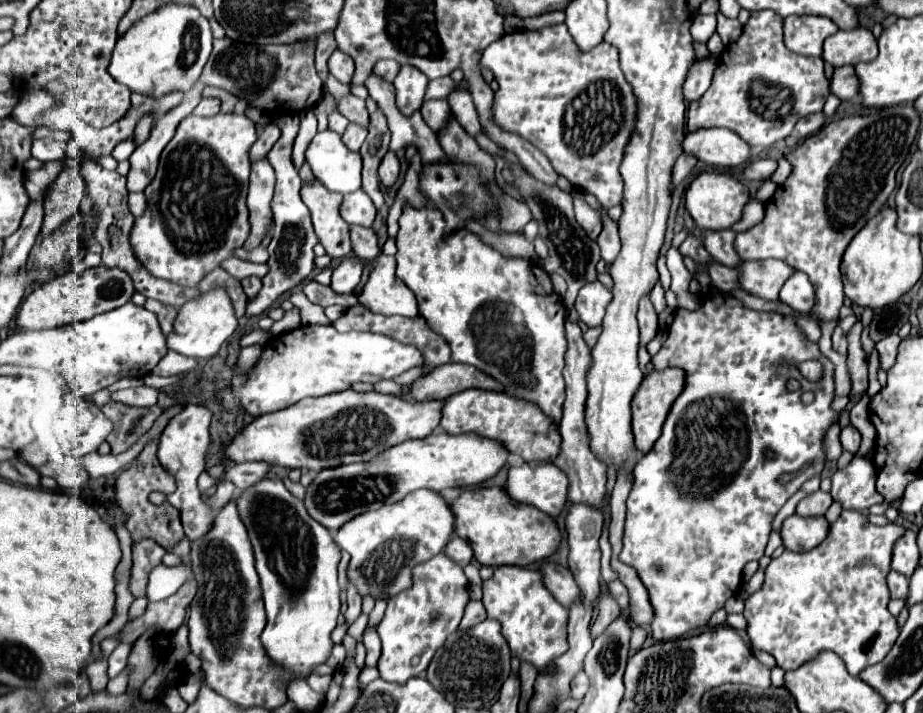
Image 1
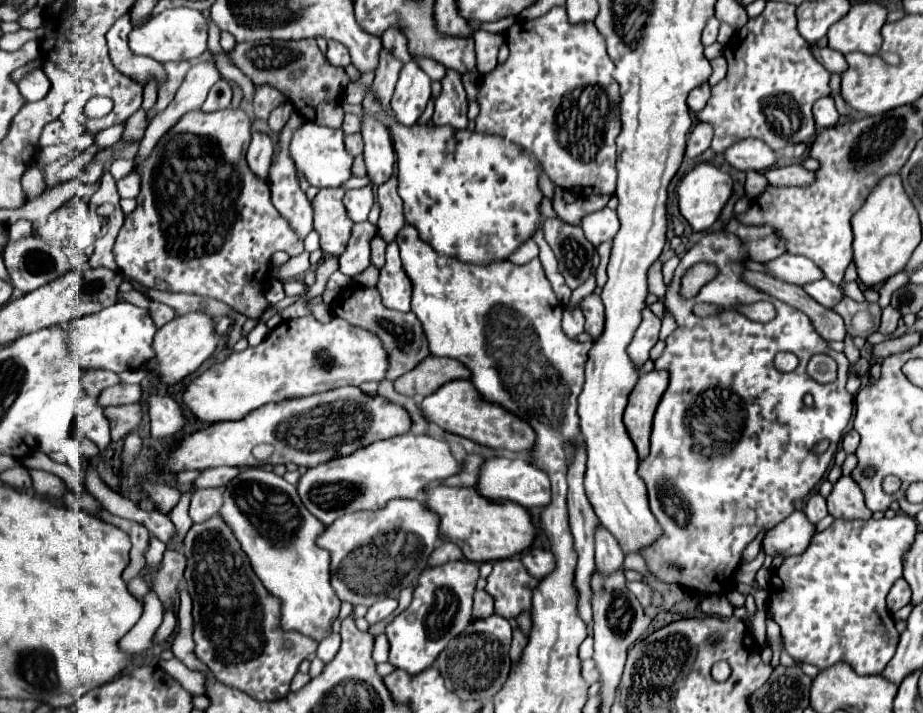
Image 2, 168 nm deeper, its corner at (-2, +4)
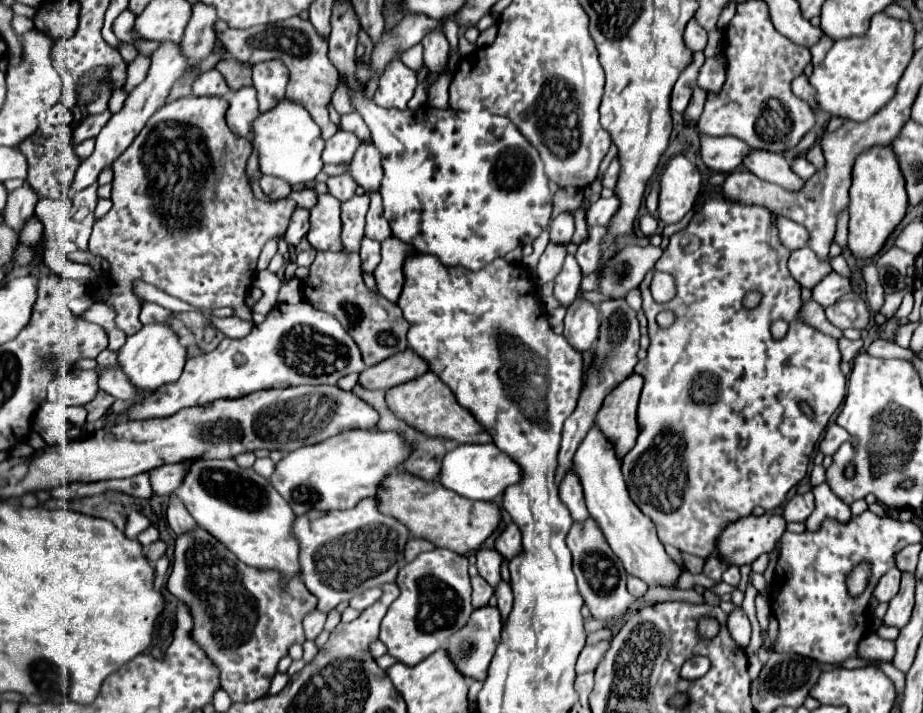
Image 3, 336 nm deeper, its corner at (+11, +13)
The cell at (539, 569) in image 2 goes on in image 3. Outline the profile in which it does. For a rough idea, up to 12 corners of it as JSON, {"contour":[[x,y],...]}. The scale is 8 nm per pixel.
{"contour":[[509,522],[495,540],[507,560],[521,552],[521,532]]}

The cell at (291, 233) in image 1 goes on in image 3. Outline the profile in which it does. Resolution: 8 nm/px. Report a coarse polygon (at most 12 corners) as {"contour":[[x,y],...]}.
{"contour":[[275,176],[259,180],[263,194],[283,200],[291,194],[291,186]]}

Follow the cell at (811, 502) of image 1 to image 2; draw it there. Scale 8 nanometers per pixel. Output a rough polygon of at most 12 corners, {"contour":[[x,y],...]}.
{"contour":[[810,493],[804,513],[812,523],[828,515],[826,499]]}

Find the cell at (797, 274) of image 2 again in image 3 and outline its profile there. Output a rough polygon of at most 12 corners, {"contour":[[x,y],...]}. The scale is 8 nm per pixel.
{"contour":[[811,248],[789,256],[789,272],[803,286],[813,288],[833,268]]}

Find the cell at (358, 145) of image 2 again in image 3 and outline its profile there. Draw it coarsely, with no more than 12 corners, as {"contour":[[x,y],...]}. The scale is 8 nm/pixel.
{"contour":[[337,130],[325,142],[325,164],[351,164],[357,136]]}

